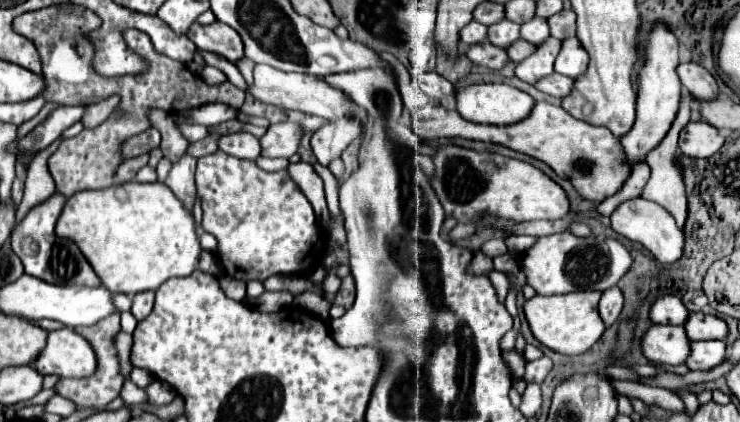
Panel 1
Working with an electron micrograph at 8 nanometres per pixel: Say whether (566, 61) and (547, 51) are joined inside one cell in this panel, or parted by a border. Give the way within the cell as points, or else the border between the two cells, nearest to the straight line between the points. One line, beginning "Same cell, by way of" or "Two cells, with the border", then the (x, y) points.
Two cells, with the border (554, 72), (554, 63), (557, 59), (557, 56), (559, 55), (559, 52), (561, 51), (562, 41)

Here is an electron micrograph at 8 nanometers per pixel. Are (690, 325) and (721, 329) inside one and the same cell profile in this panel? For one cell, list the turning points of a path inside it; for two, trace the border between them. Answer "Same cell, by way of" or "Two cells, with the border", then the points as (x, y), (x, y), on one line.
Same cell, by way of (706, 327)

